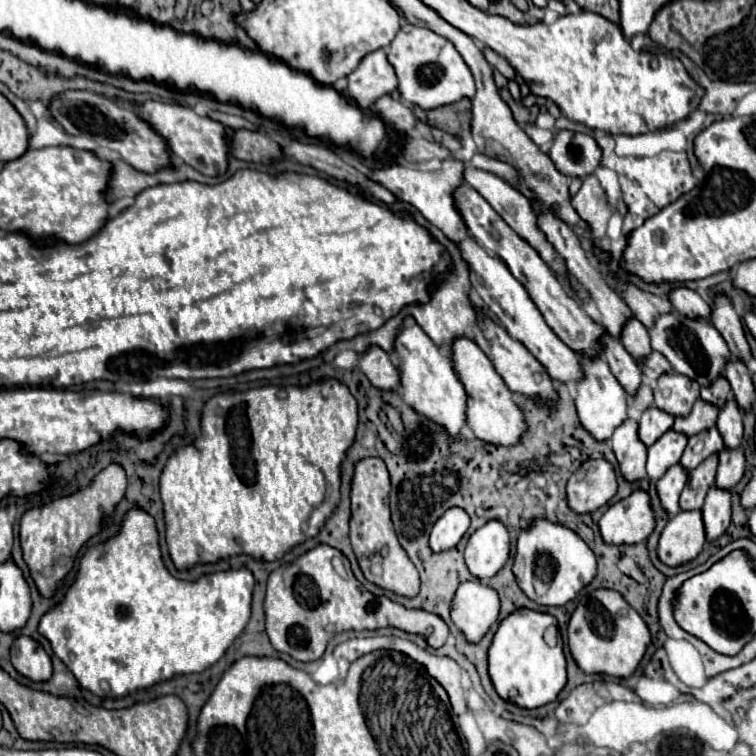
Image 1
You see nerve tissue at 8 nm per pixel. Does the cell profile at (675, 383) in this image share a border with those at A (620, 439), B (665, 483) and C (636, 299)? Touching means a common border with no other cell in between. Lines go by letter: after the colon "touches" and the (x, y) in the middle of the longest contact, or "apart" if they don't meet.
A: apart
B: apart
C: apart

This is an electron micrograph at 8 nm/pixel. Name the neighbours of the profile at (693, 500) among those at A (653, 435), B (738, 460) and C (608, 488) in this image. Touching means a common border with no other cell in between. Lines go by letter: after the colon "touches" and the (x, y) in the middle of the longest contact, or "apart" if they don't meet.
A: apart
B: touches (716, 470)
C: apart

